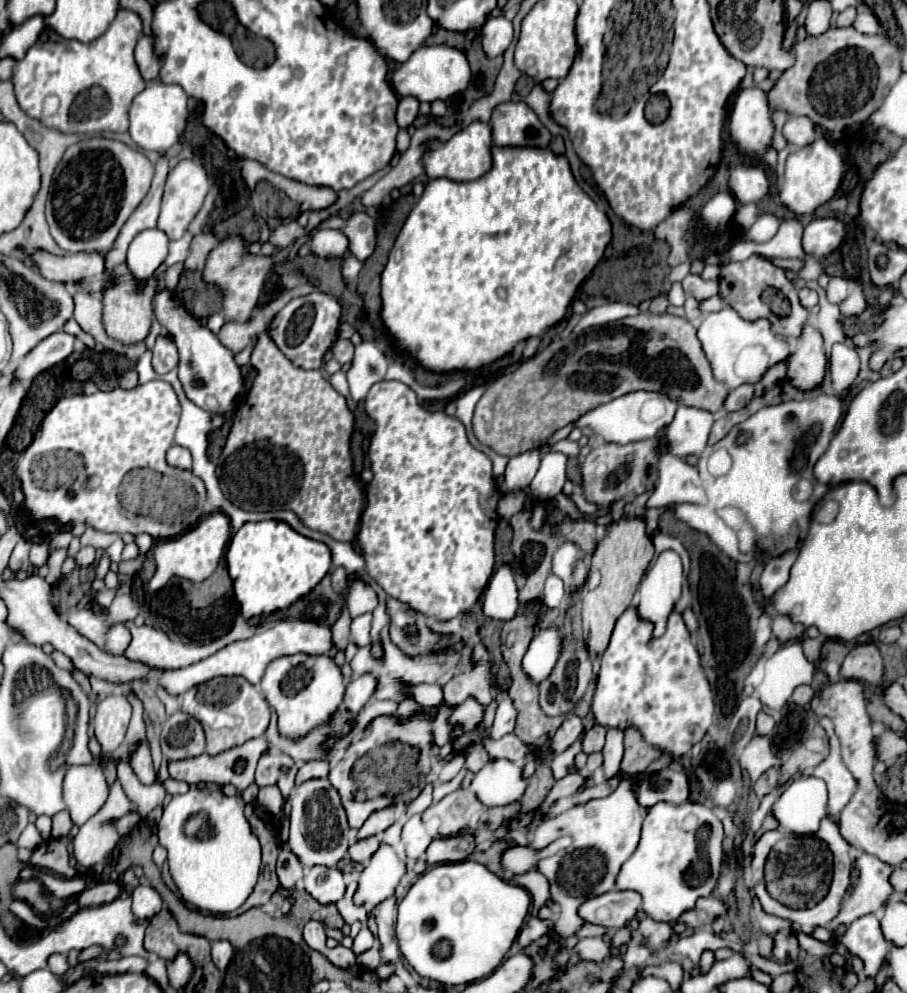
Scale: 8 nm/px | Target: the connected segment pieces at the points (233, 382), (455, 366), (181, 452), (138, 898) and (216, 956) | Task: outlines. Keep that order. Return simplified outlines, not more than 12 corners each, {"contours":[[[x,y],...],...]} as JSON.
{"contours":[[[156,293],[156,319],[174,335],[186,397],[232,417],[244,377],[226,349],[188,315]],[[564,155],[438,177],[382,271],[430,371],[566,315],[612,238]],[[172,445],[166,461],[178,469],[192,469],[188,449]],[[150,885],[132,893],[132,913],[150,919],[162,909],[160,895]],[[212,941],[212,961],[226,971],[234,949],[230,941]]]}

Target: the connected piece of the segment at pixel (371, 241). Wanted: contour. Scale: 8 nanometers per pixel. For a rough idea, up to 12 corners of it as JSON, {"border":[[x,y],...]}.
{"border":[[364,211],[344,225],[348,251],[366,261],[376,247],[374,219]]}

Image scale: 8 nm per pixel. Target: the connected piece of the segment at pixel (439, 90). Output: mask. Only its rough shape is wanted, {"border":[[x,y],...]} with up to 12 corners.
{"border":[[418,47],[390,79],[398,97],[446,101],[470,83],[466,55]]}

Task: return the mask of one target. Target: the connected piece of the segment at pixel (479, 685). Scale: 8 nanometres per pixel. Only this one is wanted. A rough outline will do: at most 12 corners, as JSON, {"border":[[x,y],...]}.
{"border":[[474,645],[474,667],[444,685],[448,705],[468,695],[486,705],[492,695],[488,651]]}

